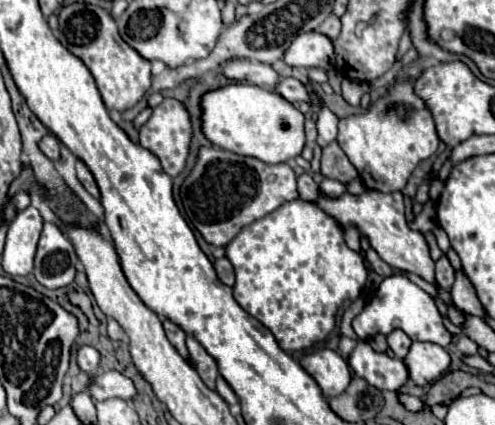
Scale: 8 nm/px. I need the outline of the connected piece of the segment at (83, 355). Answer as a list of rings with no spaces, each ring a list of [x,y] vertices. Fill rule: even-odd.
[[[81,345],[77,349],[77,365],[87,375],[97,375],[97,371],[99,371],[99,353],[97,353],[97,349],[93,349],[89,345]]]

